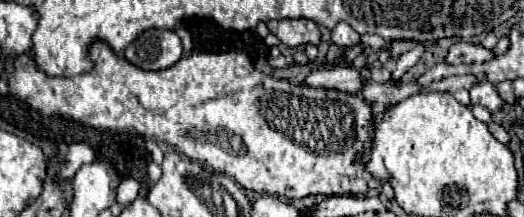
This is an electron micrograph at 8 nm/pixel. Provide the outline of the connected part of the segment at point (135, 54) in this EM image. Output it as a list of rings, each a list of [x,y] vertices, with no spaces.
[[[151,28],[139,34],[127,48],[125,58],[143,70],[161,70],[173,66],[183,54],[181,40],[173,30]]]

